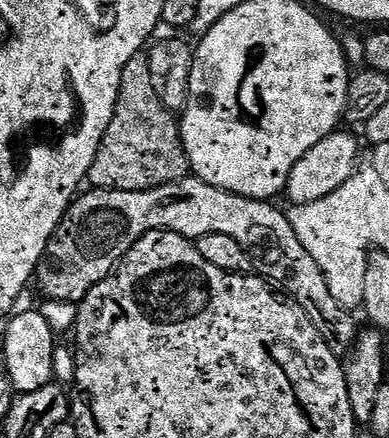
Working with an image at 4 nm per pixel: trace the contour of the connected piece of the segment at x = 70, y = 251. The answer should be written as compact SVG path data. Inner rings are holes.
M191 174L154 190L84 190L73 199L64 220L56 227L56 233L36 268L34 284L40 287L46 299L76 306L86 294L90 294L90 290L94 290L94 286L98 286L98 282L115 270L120 259L146 234L167 230L193 242L202 238L202 234L230 234L230 238L250 254L253 265L260 268L261 264L259 275L275 282L295 300L314 322L326 346L330 346L334 355L343 358L356 341L358 323L352 317L355 315L330 294L326 274L322 274L310 250L298 242L289 213L276 206L267 200L251 200L210 186L210 182L202 182Z

